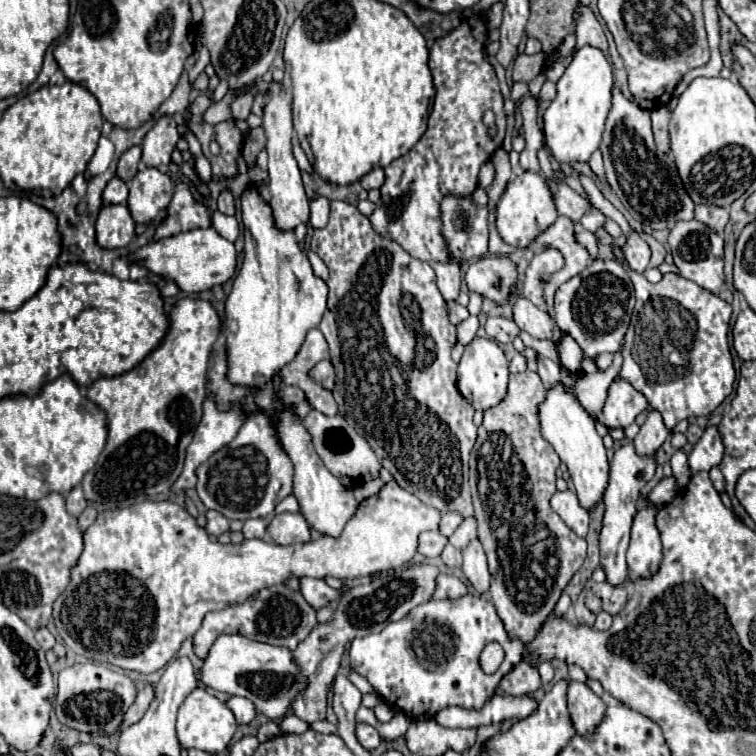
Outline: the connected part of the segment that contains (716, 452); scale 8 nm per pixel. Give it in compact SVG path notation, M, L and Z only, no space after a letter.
M707 426L703 436L693 444L693 450L691 450L689 460L687 460L691 476L717 466L719 460L723 458L723 450L725 450L725 446L723 446L719 428L717 426Z

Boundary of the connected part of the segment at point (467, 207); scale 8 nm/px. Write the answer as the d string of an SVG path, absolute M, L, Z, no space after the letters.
M477 186L475 192L467 196L455 196L447 194L441 200L441 234L447 244L449 252L449 262L469 262L473 258L481 258L487 254L487 218L489 218L489 208L487 208L487 192Z

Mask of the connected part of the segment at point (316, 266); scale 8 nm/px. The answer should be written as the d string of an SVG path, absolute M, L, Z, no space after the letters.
M312 250L307 251L307 256L309 258L314 273L318 277L322 278L324 281L327 281L329 278L329 271L324 262Z

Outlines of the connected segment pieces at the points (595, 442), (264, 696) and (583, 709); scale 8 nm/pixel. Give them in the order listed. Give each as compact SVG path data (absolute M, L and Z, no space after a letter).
M561 384L547 392L545 402L539 406L539 420L543 438L553 446L553 450L557 452L557 456L571 474L579 504L587 512L593 512L597 504L603 500L603 492L609 484L609 462L605 454L607 450L601 442L601 436L595 430L595 420L579 404L577 396L565 392Z
M223 634L213 644L207 660L203 662L203 682L229 696L243 696L255 704L259 712L267 718L283 718L297 694L305 692L309 680L297 666L293 652L285 646L271 646L263 642L255 642L241 634Z
M571 680L569 692L567 692L567 702L569 702L571 722L577 730L577 734L591 736L595 732L595 728L601 724L601 720L605 718L603 700L597 694L593 694L593 690L585 682Z

